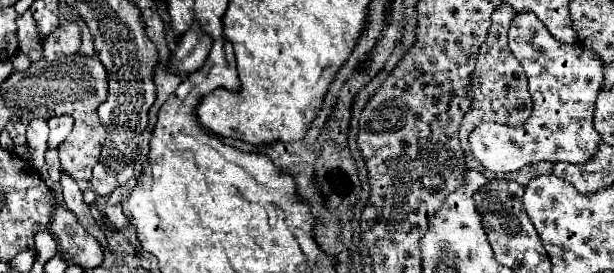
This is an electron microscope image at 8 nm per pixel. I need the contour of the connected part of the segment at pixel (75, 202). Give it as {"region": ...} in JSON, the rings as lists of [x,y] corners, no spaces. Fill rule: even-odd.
{"region":[[[62,171],[60,185],[62,185],[62,195],[64,195],[64,205],[66,205],[70,211],[74,211],[74,213],[78,215],[80,223],[84,225],[84,229],[90,231],[92,237],[96,237],[96,239],[100,241],[100,245],[106,247],[106,239],[102,239],[104,233],[102,233],[102,229],[98,227],[98,223],[94,221],[94,217],[92,217],[88,205],[84,203],[84,199],[82,199],[82,191],[80,191],[78,183],[76,183],[68,173]]]}

